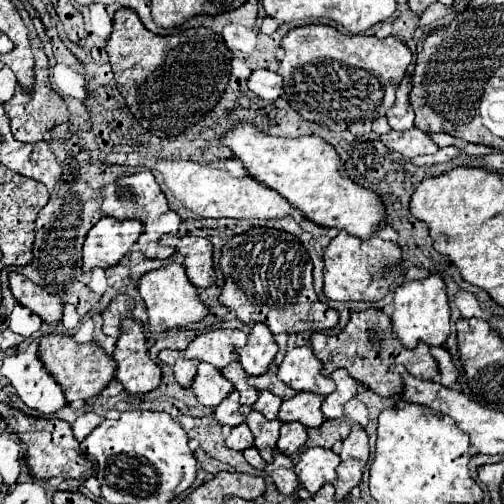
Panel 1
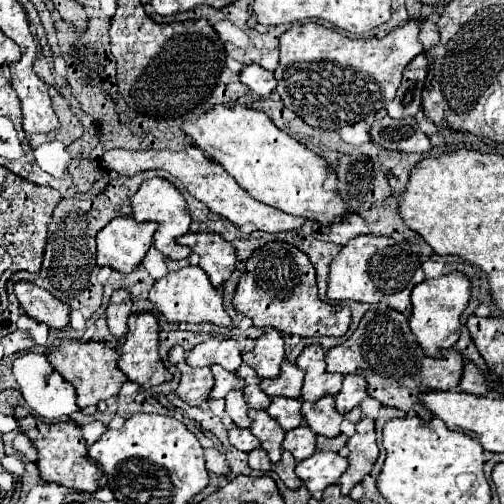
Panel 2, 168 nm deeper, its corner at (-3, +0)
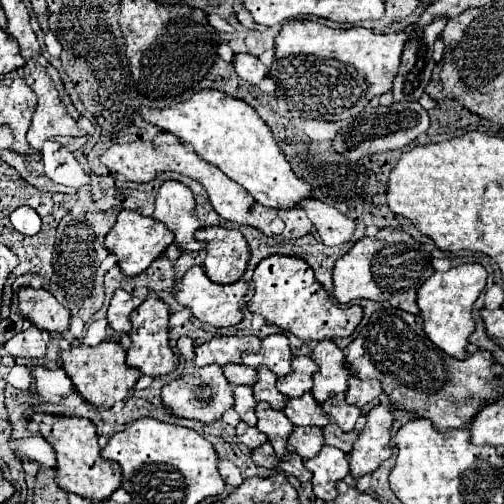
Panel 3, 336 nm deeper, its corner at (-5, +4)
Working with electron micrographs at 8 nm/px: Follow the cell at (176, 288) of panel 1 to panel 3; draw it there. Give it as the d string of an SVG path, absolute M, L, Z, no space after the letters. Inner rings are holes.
M193 266L185 272L185 276L179 280L179 284L173 288L173 296L177 298L177 302L185 308L191 310L191 314L195 318L199 318L201 322L207 322L215 328L221 328L221 326L235 326L243 320L243 314L241 314L241 298L247 294L247 284L243 280L239 282L233 282L233 284L227 284L227 286L219 286L215 282L209 280L209 276L205 274L205 270L201 266Z

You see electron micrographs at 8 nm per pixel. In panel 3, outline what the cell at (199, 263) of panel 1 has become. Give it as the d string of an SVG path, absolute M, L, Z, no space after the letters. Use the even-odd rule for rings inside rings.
M209 226L195 232L195 238L207 244L205 272L217 284L237 282L249 262L249 246L239 230Z

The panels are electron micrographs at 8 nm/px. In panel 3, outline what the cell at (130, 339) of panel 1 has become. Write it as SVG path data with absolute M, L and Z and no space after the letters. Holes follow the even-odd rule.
M149 294L145 298L145 302L135 308L131 312L131 346L127 350L127 364L131 368L137 368L141 370L143 374L147 376L165 376L169 372L173 372L177 368L177 356L171 352L169 348L169 326L167 326L167 320L169 320L169 308L167 304L157 298L157 294Z

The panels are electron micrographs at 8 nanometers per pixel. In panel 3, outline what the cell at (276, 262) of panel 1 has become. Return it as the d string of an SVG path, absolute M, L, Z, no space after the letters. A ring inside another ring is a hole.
M267 256L253 272L253 296L247 302L249 312L261 314L269 324L295 334L301 340L323 340L335 336L351 336L361 322L361 306L351 304L343 308L333 302L325 288L315 280L311 266L297 256Z

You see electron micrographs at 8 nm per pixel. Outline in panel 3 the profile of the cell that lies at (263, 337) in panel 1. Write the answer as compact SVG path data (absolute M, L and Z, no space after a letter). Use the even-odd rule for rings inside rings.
M271 334L261 340L261 350L251 358L251 366L267 366L273 374L285 376L291 372L291 350L285 334Z

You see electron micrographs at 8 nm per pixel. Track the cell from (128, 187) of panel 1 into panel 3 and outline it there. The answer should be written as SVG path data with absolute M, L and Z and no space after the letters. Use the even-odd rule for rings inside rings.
M167 180L159 186L155 196L155 220L161 220L175 234L175 244L183 250L203 250L205 242L195 240L195 230L201 228L195 216L193 192L175 180Z

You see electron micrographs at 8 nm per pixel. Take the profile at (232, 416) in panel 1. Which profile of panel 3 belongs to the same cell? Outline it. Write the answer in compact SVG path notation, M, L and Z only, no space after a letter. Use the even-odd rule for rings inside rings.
M237 386L235 388L235 406L233 410L241 416L243 422L247 422L249 426L255 426L257 424L257 416L255 416L255 398L253 398L253 392L251 392L251 386Z

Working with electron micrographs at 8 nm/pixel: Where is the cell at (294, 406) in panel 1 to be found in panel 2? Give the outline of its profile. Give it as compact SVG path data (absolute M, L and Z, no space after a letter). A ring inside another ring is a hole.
M325 396L317 402L303 402L303 422L315 432L327 438L335 438L341 434L339 426L343 422L343 414L335 410L333 396Z

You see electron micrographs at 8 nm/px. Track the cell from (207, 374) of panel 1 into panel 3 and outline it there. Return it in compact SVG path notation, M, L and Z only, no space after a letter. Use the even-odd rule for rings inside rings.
M225 364L223 366L225 378L229 380L229 384L235 384L235 386L239 386L239 384L245 384L245 386L255 384L255 380L257 380L255 372L257 372L255 368L245 366L245 364L241 364L241 366L237 366L237 364Z

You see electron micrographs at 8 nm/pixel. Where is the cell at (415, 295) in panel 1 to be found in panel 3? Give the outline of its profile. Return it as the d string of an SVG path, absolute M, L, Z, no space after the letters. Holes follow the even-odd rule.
M461 264L447 272L435 272L417 292L417 304L421 308L423 330L427 338L453 358L465 356L469 334L475 330L471 308L487 282L487 270L481 264Z

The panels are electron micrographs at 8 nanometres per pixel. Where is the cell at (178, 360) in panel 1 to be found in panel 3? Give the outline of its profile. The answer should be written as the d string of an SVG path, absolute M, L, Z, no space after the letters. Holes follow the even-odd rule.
M187 336L177 340L177 348L179 348L179 354L183 358L183 372L177 380L169 382L161 390L161 398L163 398L165 406L173 414L183 416L183 418L195 418L195 420L201 420L201 422L219 420L223 416L223 412L233 406L233 388L227 384L227 380L221 372L221 366L203 366L203 368L195 366L195 362L193 362L195 342Z

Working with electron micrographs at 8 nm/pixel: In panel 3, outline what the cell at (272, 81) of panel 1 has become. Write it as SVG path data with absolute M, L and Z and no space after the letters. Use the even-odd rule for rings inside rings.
M237 54L233 60L233 66L237 74L249 84L259 84L269 74L267 66L259 62L257 56L251 56L251 54Z

